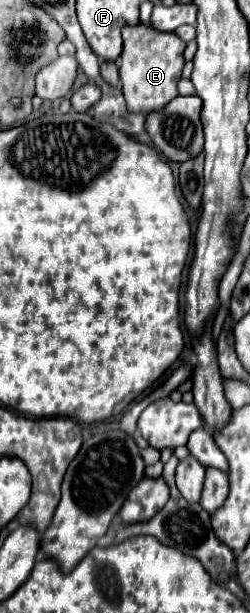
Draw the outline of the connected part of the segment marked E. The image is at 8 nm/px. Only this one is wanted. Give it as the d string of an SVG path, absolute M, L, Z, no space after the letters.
M143 24L127 26L123 30L123 52L121 52L121 64L119 64L119 76L121 76L121 92L127 102L127 110L133 114L151 114L159 112L169 104L169 100L177 98L177 82L181 78L183 70L183 50L185 42L179 40L175 34L163 34L155 32L153 28L147 28Z

